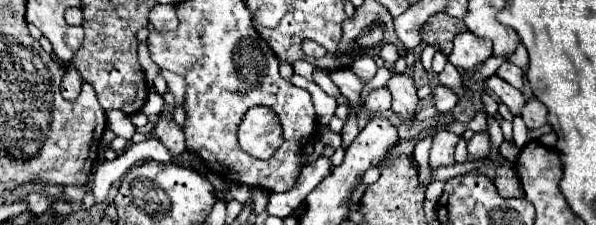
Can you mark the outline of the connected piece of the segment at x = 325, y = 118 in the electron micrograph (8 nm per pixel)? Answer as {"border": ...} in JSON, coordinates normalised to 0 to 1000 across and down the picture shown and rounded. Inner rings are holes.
{"border":[[[492,333],[488,360],[492,360],[498,387],[508,387],[512,404],[522,413],[525,467],[529,467],[529,502],[532,502],[532,529],[535,529],[535,547],[539,547],[542,564],[549,564],[552,529],[562,511],[562,484],[565,484],[562,440],[552,431],[552,422],[545,422],[545,413],[539,404],[539,387],[532,387],[532,369],[515,360],[515,351],[502,342],[502,333]]]}

